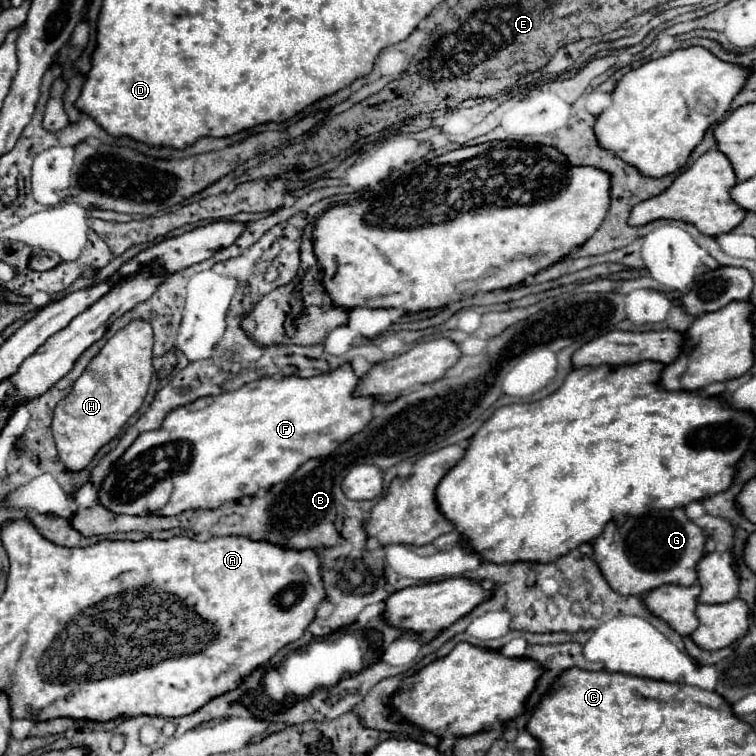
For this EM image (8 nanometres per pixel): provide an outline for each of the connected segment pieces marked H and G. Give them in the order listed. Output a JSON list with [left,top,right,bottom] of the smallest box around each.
[[53,320,155,472],[593,508,705,596]]

